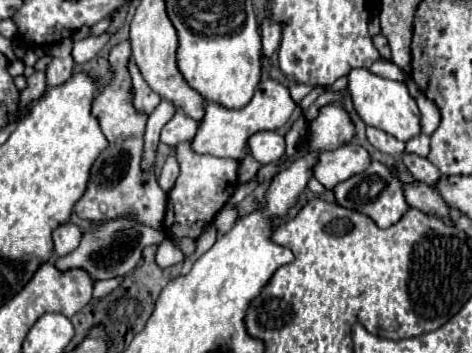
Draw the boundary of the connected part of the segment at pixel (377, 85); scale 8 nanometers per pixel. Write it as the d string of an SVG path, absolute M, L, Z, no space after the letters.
M353 69L349 73L349 93L355 105L355 111L359 113L359 117L371 125L377 127L385 133L391 133L393 137L397 137L399 141L407 143L411 137L421 133L421 113L417 109L415 99L409 95L407 85L403 81L391 81L391 79L383 79L379 75L369 73L367 69Z

